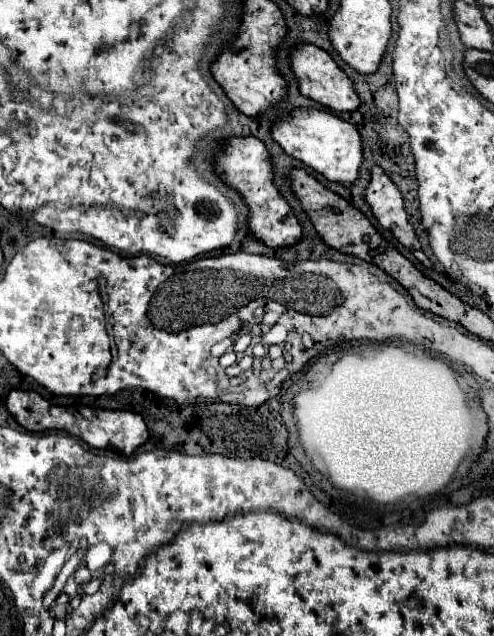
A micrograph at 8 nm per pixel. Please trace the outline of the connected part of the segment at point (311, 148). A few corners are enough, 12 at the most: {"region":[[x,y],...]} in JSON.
{"region":[[314,108],[272,126],[286,154],[330,182],[360,178],[362,138]]}

